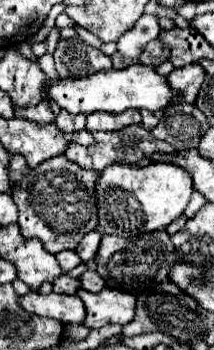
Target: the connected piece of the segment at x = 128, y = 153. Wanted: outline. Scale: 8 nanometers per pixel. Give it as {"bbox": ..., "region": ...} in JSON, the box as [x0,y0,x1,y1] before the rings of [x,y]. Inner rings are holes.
{"bbox":[65,124,171,170],"region":[[[141,124],[137,126],[127,126],[123,130],[117,132],[95,132],[93,134],[95,144],[93,146],[79,146],[79,144],[69,144],[65,156],[69,160],[73,160],[75,164],[79,164],[81,168],[87,170],[105,170],[111,164],[123,162],[129,166],[149,166],[151,164],[151,154],[155,152],[171,152],[169,148],[163,150],[163,142],[159,142],[149,130],[145,130]]]}

